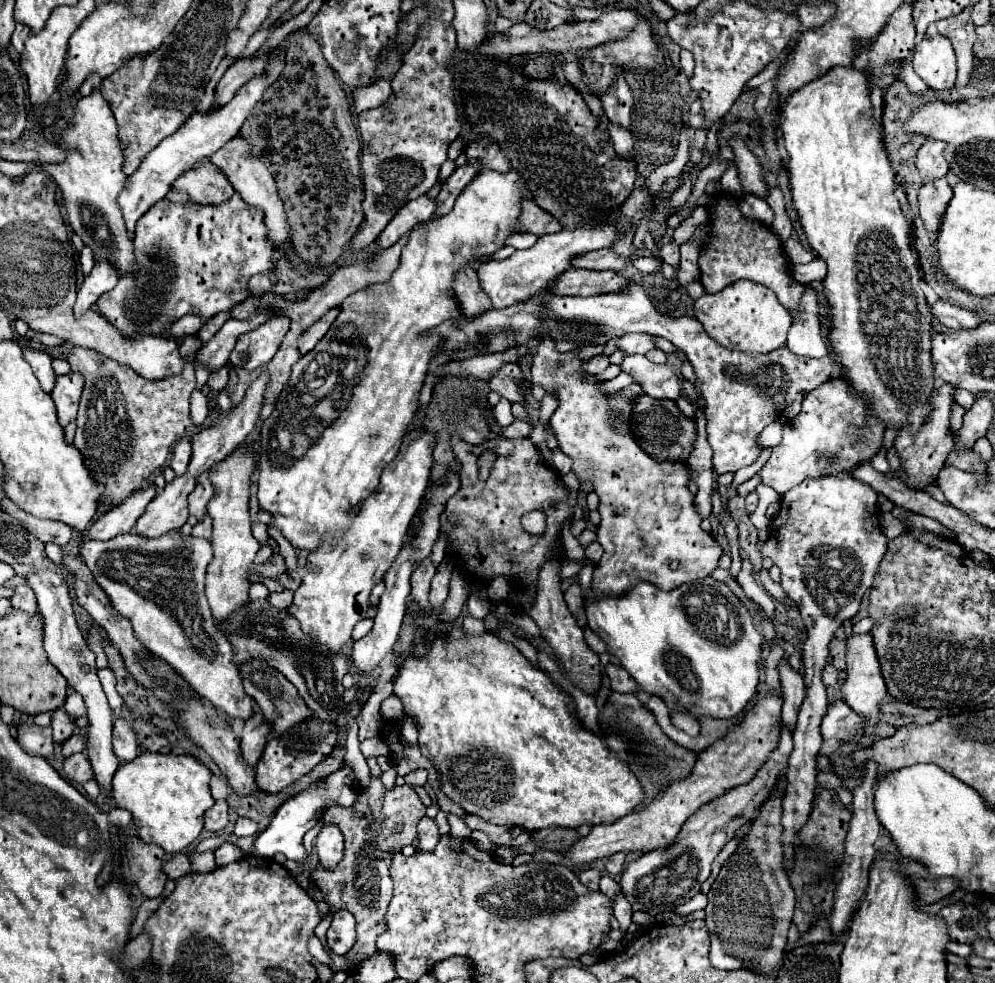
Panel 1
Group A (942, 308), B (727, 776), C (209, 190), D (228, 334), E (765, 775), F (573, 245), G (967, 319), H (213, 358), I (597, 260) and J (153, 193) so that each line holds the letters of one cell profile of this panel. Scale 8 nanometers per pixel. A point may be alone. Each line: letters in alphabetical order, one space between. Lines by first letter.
A G
B
C
D H
E
F
I
J

